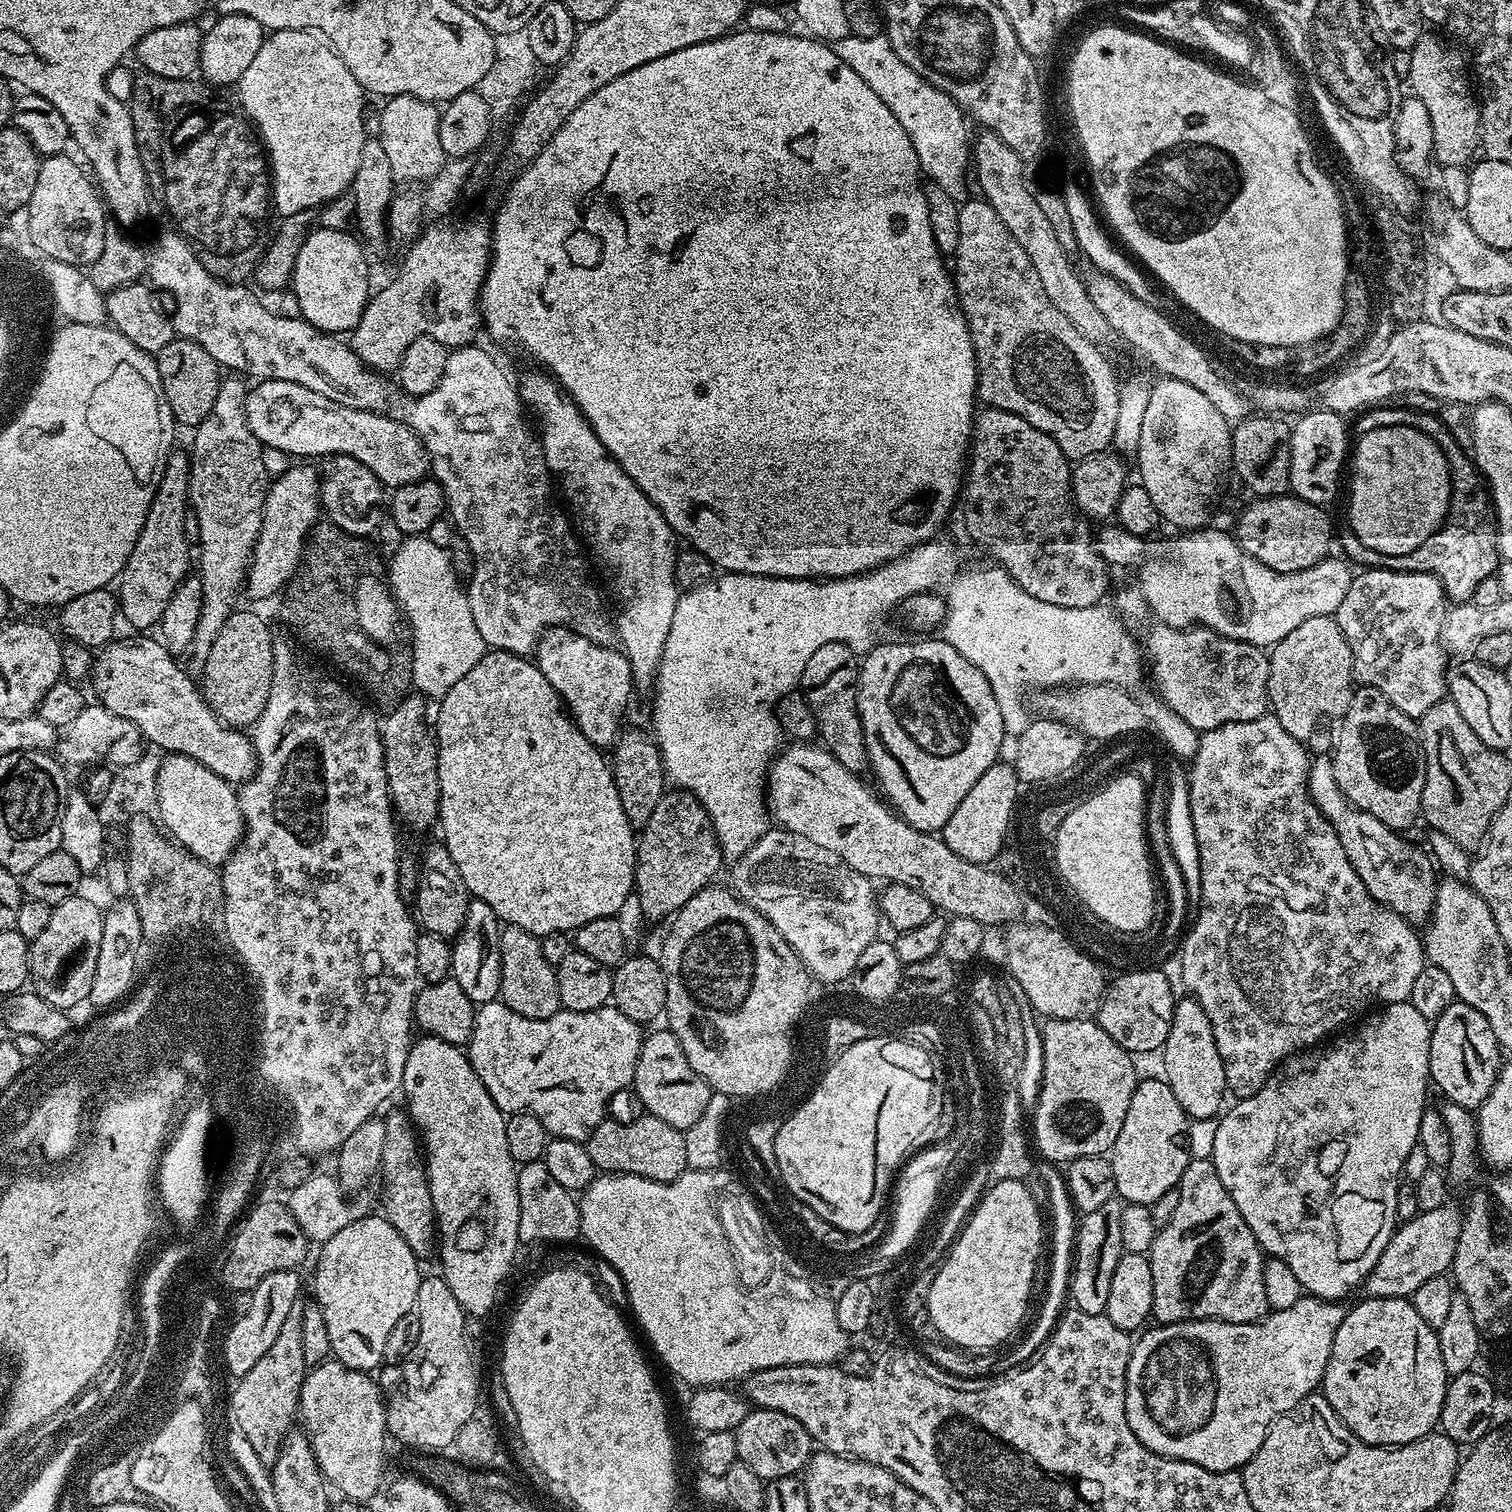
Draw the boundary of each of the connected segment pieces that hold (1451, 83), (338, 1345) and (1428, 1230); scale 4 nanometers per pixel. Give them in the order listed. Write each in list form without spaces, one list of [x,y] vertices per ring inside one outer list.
[[[1421,34],[1411,49],[1410,72],[1406,80],[1409,85],[1412,84],[1411,95],[1419,98],[1430,114],[1430,130],[1434,130],[1432,156],[1437,165],[1465,167],[1477,155],[1476,148],[1478,152],[1481,147],[1478,96],[1465,57],[1463,60],[1438,37],[1428,35]]]
[[[365,1214],[361,1220],[350,1222],[350,1226],[346,1226],[346,1230],[342,1230],[338,1234],[334,1234],[334,1238],[327,1240],[319,1249],[320,1261],[316,1264],[316,1296],[315,1303],[320,1305],[322,1315],[326,1318],[326,1327],[330,1333],[330,1346],[332,1347],[332,1356],[339,1360],[341,1364],[352,1368],[355,1372],[371,1373],[372,1368],[376,1368],[384,1360],[384,1351],[388,1348],[388,1339],[392,1336],[392,1331],[400,1324],[400,1319],[404,1315],[411,1313],[416,1307],[416,1295],[418,1294],[418,1286],[422,1279],[422,1271],[418,1265],[418,1258],[410,1250],[410,1246],[406,1246],[406,1242],[402,1238],[402,1234],[398,1234],[398,1230],[394,1230],[394,1226],[390,1226],[390,1222],[383,1215]]]
[[[1445,1206],[1438,1210],[1420,1212],[1410,1221],[1401,1223],[1393,1232],[1390,1242],[1386,1242],[1386,1250],[1382,1250],[1382,1258],[1362,1285],[1363,1291],[1369,1297],[1377,1296],[1403,1296],[1411,1297],[1422,1282],[1429,1278],[1445,1275],[1451,1269],[1452,1259],[1458,1246],[1460,1237],[1460,1221],[1462,1219],[1461,1209]]]

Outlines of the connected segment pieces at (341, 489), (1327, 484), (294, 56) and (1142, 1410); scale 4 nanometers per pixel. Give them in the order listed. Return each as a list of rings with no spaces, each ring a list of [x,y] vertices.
[[[333,456],[327,461],[327,464],[329,472],[323,473],[320,482],[320,503],[323,515],[331,523],[346,530],[346,534],[371,537],[379,530],[379,523],[382,522],[385,515],[380,509],[380,503],[383,500],[385,503],[386,500],[385,485],[381,484],[371,470],[362,466],[362,462],[349,456]]]
[[[1327,410],[1312,411],[1305,411],[1299,417],[1301,420],[1297,424],[1293,423],[1291,425],[1292,433],[1287,440],[1288,449],[1290,450],[1290,482],[1288,487],[1291,495],[1297,496],[1300,500],[1305,500],[1311,504],[1328,506],[1328,503],[1340,492],[1340,475],[1343,472],[1345,475],[1346,465],[1350,460],[1350,440],[1348,444],[1348,430],[1350,434],[1350,428],[1349,425],[1348,428],[1344,425],[1346,423],[1345,417],[1339,416],[1336,412]]]
[[[303,28],[272,32],[258,50],[254,62],[238,82],[238,104],[254,125],[270,161],[270,200],[285,217],[319,209],[343,197],[352,187],[358,170],[364,130],[364,87],[346,70],[332,45],[317,33]]]
[[[1304,1294],[1294,1306],[1289,1306],[1286,1310],[1269,1311],[1263,1320],[1258,1320],[1254,1324],[1221,1320],[1187,1320],[1173,1324],[1156,1324],[1141,1331],[1135,1337],[1130,1362],[1126,1366],[1126,1418],[1130,1422],[1130,1430],[1134,1430],[1134,1434],[1145,1448],[1157,1452],[1160,1456],[1169,1456],[1171,1460],[1185,1460],[1215,1472],[1235,1472],[1243,1469],[1248,1460],[1254,1458],[1258,1446],[1262,1446],[1269,1426],[1280,1416],[1296,1411],[1302,1398],[1313,1395],[1323,1385],[1326,1362],[1330,1362],[1330,1346],[1334,1346],[1334,1334],[1338,1334],[1338,1326],[1342,1326],[1345,1311],[1343,1303],[1320,1300],[1316,1296]]]

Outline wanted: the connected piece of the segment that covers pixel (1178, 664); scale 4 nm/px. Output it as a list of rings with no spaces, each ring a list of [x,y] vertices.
[[[1153,623],[1146,644],[1146,668],[1152,671],[1155,695],[1178,718],[1185,720],[1198,733],[1206,733],[1223,724],[1250,722],[1265,715],[1268,704],[1268,657],[1265,649],[1250,642],[1219,636],[1209,628],[1171,628],[1169,624]]]

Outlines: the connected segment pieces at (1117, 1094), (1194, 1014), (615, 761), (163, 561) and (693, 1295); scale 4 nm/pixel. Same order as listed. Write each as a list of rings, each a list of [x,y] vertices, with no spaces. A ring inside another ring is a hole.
[[[1092,1018],[1087,1020],[1048,1020],[1043,1025],[1042,1035],[1044,1042],[1044,1076],[1041,1078],[1040,1096],[1037,1098],[1034,1109],[1037,1150],[1044,1155],[1043,1159],[1048,1162],[1067,1162],[1087,1156],[1105,1155],[1118,1138],[1118,1130],[1122,1130],[1122,1122],[1126,1122],[1126,1110],[1130,1110],[1130,1098],[1134,1094],[1138,1083],[1136,1068],[1132,1065],[1133,1057],[1125,1048],[1118,1046],[1118,1042],[1114,1042],[1114,1038],[1110,1038],[1110,1034],[1106,1034],[1106,1030],[1102,1030],[1100,1025]]]
[[[1177,999],[1170,1034],[1162,1049],[1163,1056],[1162,1078],[1170,1090],[1174,1090],[1174,1098],[1178,1098],[1178,1106],[1182,1106],[1189,1121],[1219,1117],[1225,1107],[1224,1096],[1228,1092],[1226,1070],[1222,1066],[1222,1054],[1218,1054],[1218,1046],[1214,1042],[1210,1018],[1206,1018],[1202,1006],[1196,1000]]]
[[[625,727],[610,748],[610,767],[618,799],[622,802],[622,810],[626,810],[626,818],[636,830],[643,830],[646,822],[650,822],[650,814],[654,814],[666,791],[664,765],[656,741],[645,729],[644,732],[640,728]]]
[[[173,450],[168,453],[168,463],[148,507],[138,542],[134,542],[134,550],[130,550],[130,558],[126,558],[126,566],[118,577],[119,615],[130,627],[144,628],[140,630],[152,630],[159,625],[170,598],[174,598],[180,583],[190,575],[188,536],[184,533],[184,515],[188,516],[190,512],[189,473],[185,468],[189,463],[189,453]]]
[[[686,1170],[677,1180],[669,1180],[667,1184],[657,1180],[643,1180],[641,1176],[625,1176],[623,1174],[600,1174],[596,1181],[579,1193],[580,1236],[585,1240],[614,1271],[620,1275],[624,1288],[628,1291],[628,1300],[632,1303],[632,1312],[638,1323],[644,1327],[648,1340],[660,1360],[680,1380],[692,1384],[693,1389],[713,1386],[732,1386],[743,1382],[750,1374],[758,1370],[766,1370],[774,1366],[787,1364],[827,1364],[835,1365],[850,1347],[849,1333],[838,1326],[836,1305],[828,1298],[810,1298],[804,1305],[795,1302],[776,1300],[776,1304],[752,1304],[752,1300],[744,1300],[740,1292],[736,1292],[736,1280],[732,1280],[732,1264],[728,1264],[728,1252],[724,1252],[724,1240],[720,1240],[720,1228],[716,1228],[716,1216],[712,1216],[712,1196],[716,1196],[716,1184],[720,1184],[720,1176],[690,1176]]]

